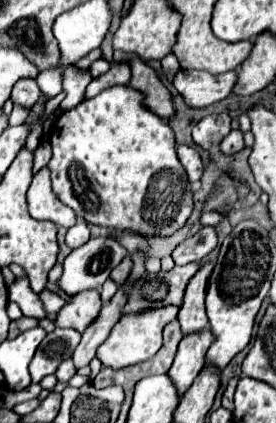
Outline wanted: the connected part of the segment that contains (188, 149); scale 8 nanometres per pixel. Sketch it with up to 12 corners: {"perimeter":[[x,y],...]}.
{"perimeter":[[180,144],[178,158],[188,180],[202,176],[200,154],[192,146]]}

